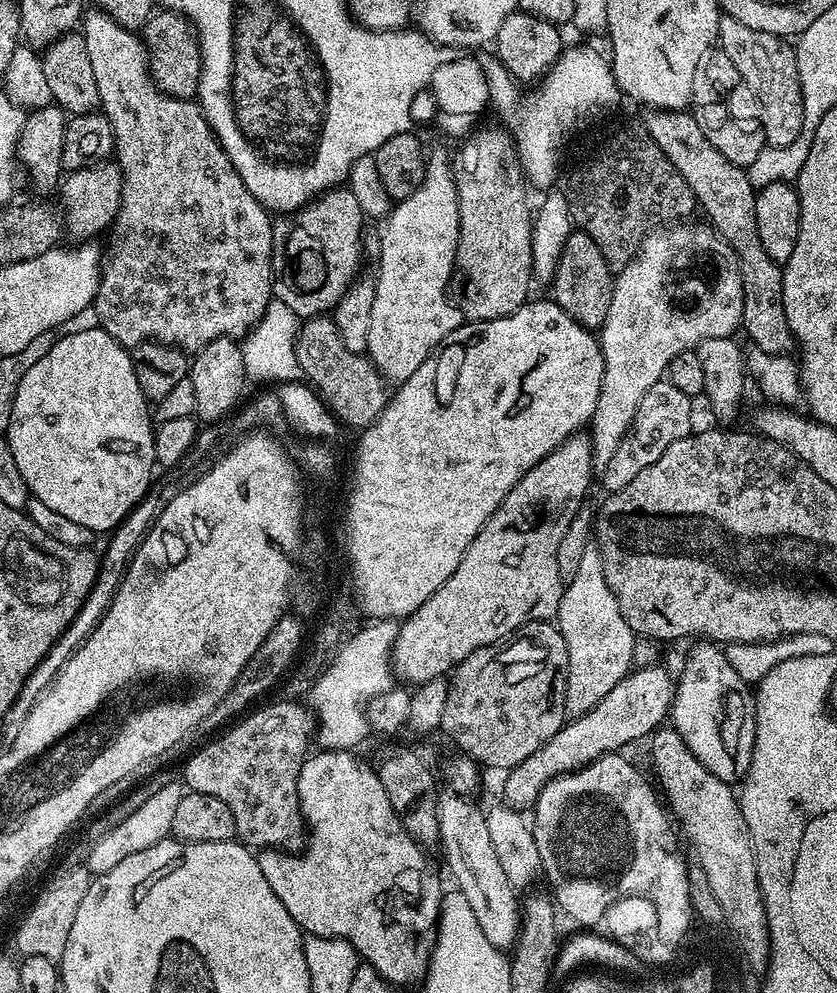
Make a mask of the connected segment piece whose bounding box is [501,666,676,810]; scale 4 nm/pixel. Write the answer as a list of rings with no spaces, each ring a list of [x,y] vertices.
[[[640,666],[629,671],[596,706],[584,715],[569,719],[546,746],[509,769],[502,786],[503,801],[517,810],[529,809],[554,777],[583,768],[600,756],[617,753],[634,740],[651,737],[669,719],[676,693],[673,673],[671,676],[660,667]]]

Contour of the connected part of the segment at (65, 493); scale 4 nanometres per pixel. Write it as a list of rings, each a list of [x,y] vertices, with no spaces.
[[[91,327],[72,332],[61,340],[59,337],[51,350],[26,370],[18,394],[14,394],[6,439],[10,454],[14,454],[14,462],[33,497],[50,506],[55,513],[70,518],[70,522],[78,522],[95,534],[108,534],[126,519],[154,484],[156,433],[150,404],[138,386],[136,366],[129,349],[110,338],[103,328]]]

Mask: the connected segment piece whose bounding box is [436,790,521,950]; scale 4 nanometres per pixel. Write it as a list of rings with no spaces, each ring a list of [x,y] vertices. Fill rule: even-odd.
[[[451,790],[439,793],[436,801],[440,831],[438,848],[444,851],[448,872],[456,883],[453,885],[464,895],[466,902],[470,902],[470,910],[474,910],[482,934],[486,934],[496,948],[508,950],[516,943],[519,934],[521,901],[516,900],[517,889],[512,887],[506,874],[502,874],[502,866],[498,866],[498,856],[494,854],[494,846],[490,846],[490,832],[486,830],[482,808],[468,800],[471,799],[467,795]]]

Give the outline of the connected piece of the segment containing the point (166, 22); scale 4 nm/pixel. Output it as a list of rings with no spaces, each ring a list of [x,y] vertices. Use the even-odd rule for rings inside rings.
[[[171,10],[153,11],[142,29],[148,49],[148,71],[161,92],[179,100],[191,100],[200,91],[200,41],[190,21]]]

